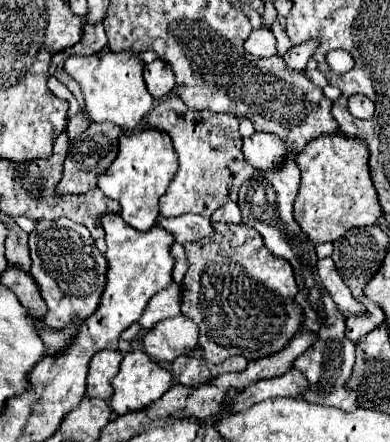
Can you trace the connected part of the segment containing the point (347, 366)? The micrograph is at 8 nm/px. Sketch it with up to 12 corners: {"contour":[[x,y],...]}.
{"contour":[[296,152],[240,186],[242,222],[290,262],[304,332],[304,400],[346,412],[354,346],[292,216]]}

